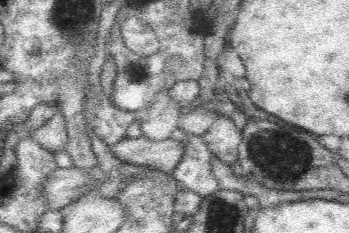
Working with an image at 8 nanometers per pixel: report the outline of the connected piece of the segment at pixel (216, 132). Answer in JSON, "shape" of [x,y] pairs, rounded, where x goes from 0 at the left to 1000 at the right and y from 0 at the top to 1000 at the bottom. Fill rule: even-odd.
{"shape":[[[628,494],[596,562],[579,575],[579,592],[607,674],[676,712],[691,579],[691,554],[673,536],[662,502]]]}

